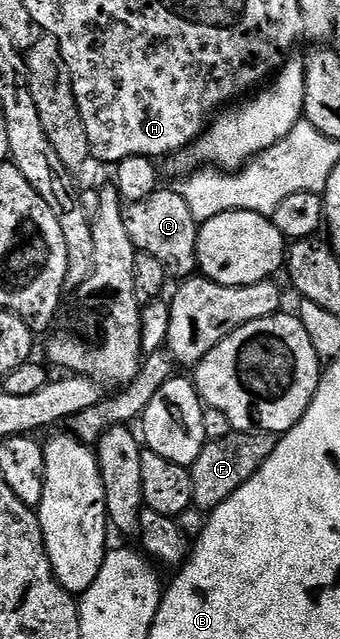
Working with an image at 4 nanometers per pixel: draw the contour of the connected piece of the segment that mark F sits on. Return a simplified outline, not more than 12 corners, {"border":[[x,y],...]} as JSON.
{"border":[[274,434],[205,442],[192,504],[211,512],[274,452]]}

